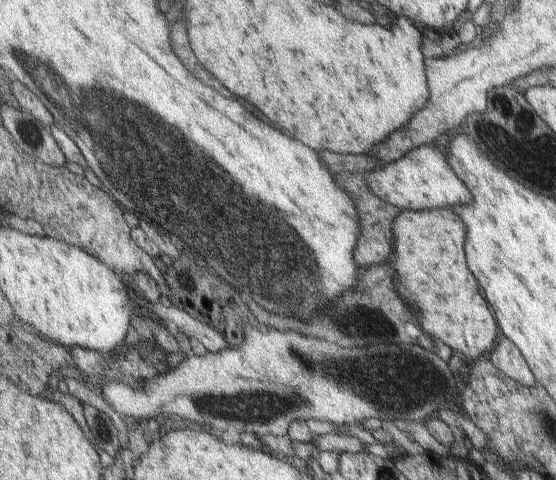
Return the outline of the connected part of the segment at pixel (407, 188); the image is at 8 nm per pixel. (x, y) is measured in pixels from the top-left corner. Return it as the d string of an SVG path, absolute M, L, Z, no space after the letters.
M436 144L423 145L409 151L398 161L382 164L365 173L363 177L374 195L399 210L424 211L441 209L443 206L471 204L473 194L451 168L445 150L437 148Z

